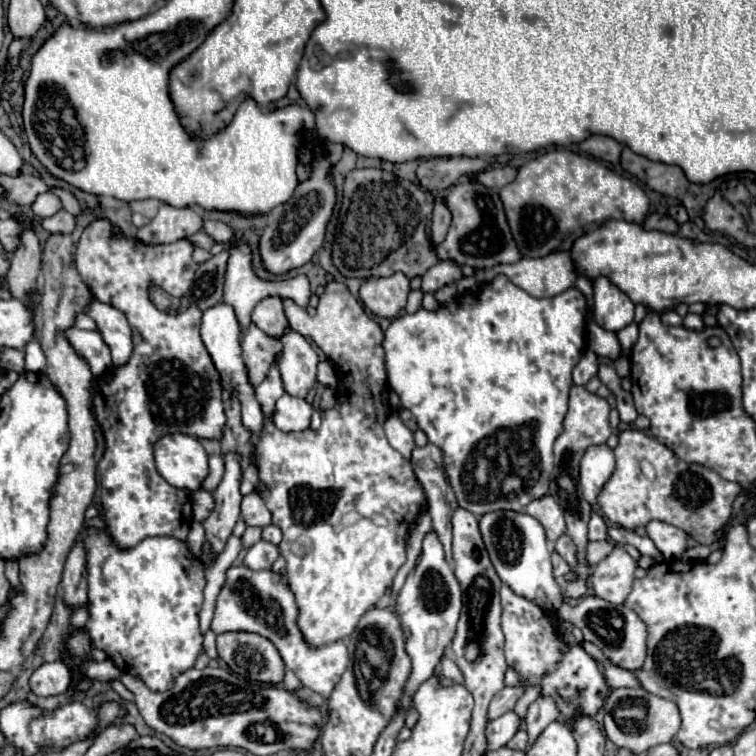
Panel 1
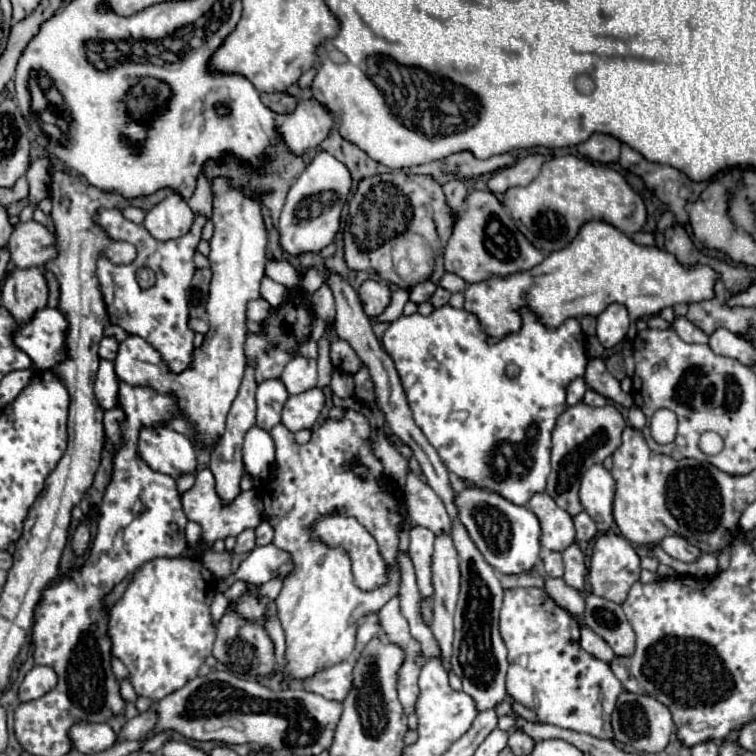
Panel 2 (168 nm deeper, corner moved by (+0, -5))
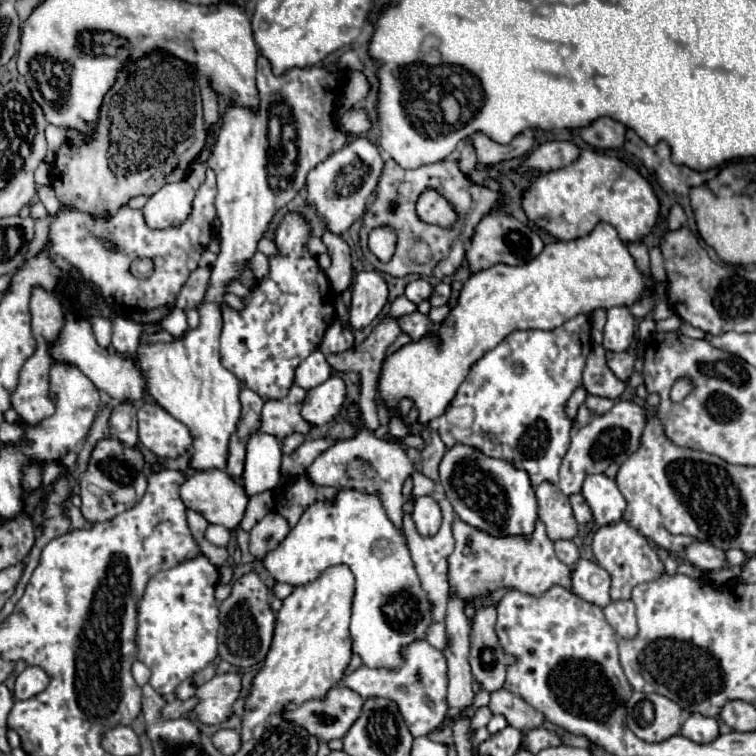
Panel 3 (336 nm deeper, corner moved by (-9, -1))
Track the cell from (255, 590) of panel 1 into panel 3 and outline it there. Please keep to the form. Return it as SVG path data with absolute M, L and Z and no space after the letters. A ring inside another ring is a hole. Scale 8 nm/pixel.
M415 640L401 648L403 666L399 670L359 666L355 672L343 676L343 686L357 692L361 698L385 696L397 702L407 728L413 736L425 736L433 732L447 716L447 664L443 652L431 648L427 640Z

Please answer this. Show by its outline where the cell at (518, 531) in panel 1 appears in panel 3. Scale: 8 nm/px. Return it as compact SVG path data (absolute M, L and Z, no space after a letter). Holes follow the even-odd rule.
M453 446L439 464L439 484L453 504L457 516L473 528L491 536L531 536L539 520L535 490L527 472L515 470L511 464L487 458L469 446Z

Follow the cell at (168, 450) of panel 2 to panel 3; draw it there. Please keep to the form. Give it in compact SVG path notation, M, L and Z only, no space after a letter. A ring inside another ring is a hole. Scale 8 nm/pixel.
M143 404L137 410L137 422L141 444L161 458L179 458L193 446L187 426L157 404Z

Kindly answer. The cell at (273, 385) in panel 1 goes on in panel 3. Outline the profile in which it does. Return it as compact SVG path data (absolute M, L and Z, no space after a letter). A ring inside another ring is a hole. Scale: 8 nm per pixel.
M293 384L285 398L267 400L263 406L263 414L261 414L261 430L279 440L291 436L293 432L307 434L311 426L307 422L303 422L303 418L299 414L299 406L301 406L305 394L307 392L303 388Z

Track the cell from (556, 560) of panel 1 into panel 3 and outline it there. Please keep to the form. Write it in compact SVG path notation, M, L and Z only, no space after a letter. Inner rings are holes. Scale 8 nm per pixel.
M559 540L559 542L555 542L555 554L569 568L573 568L575 562L579 560L579 550L577 550L577 546L571 540Z

